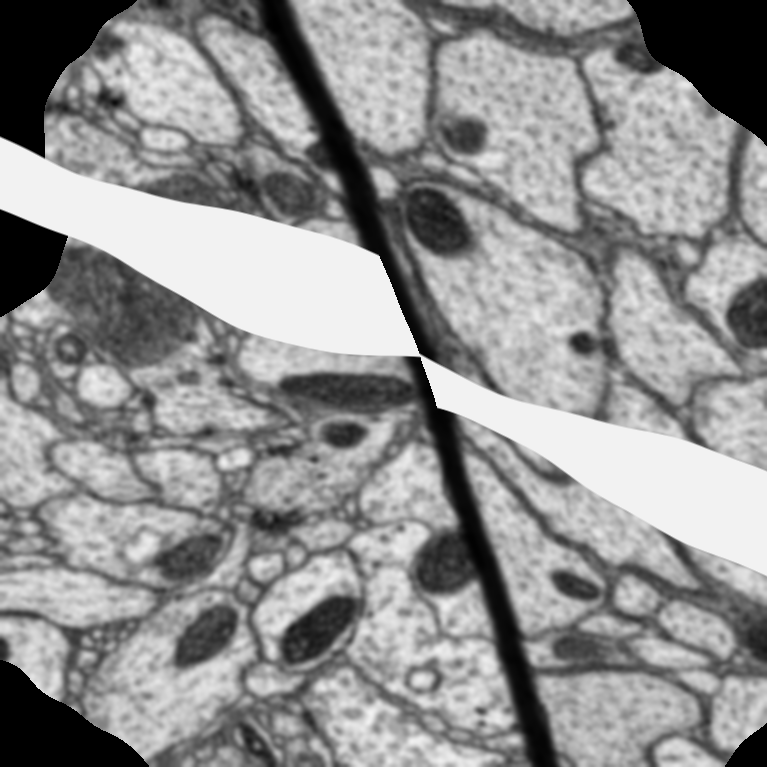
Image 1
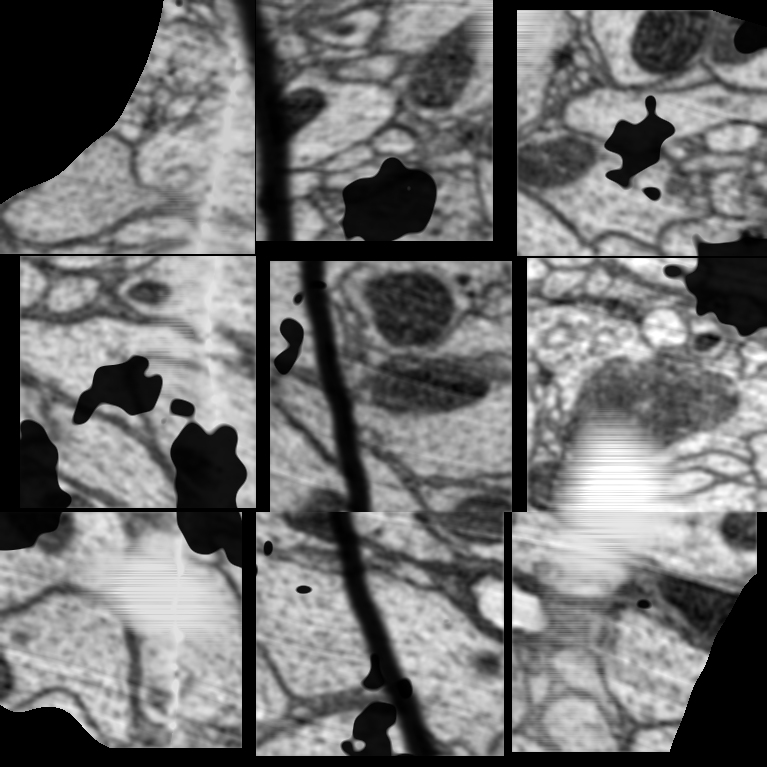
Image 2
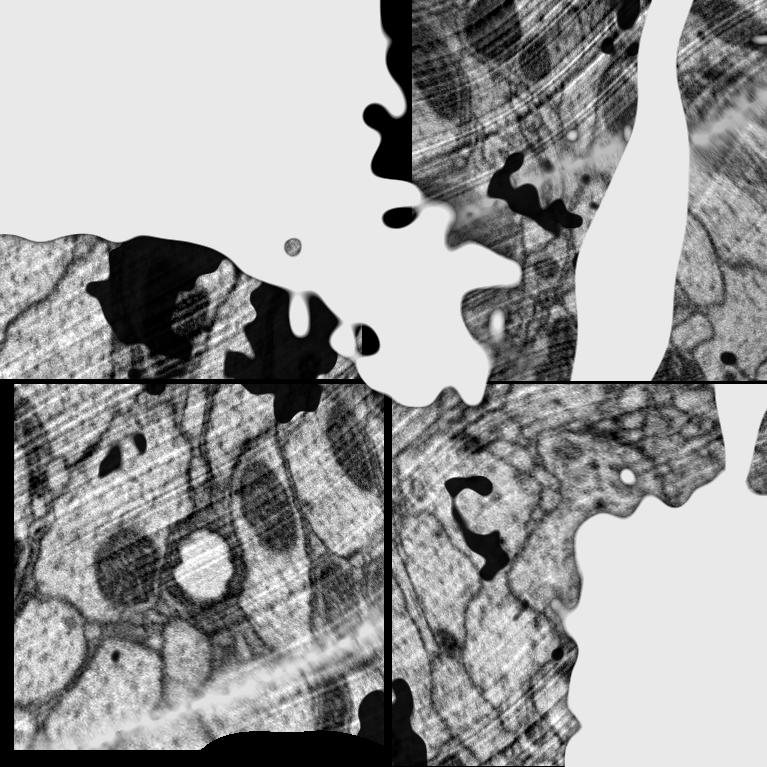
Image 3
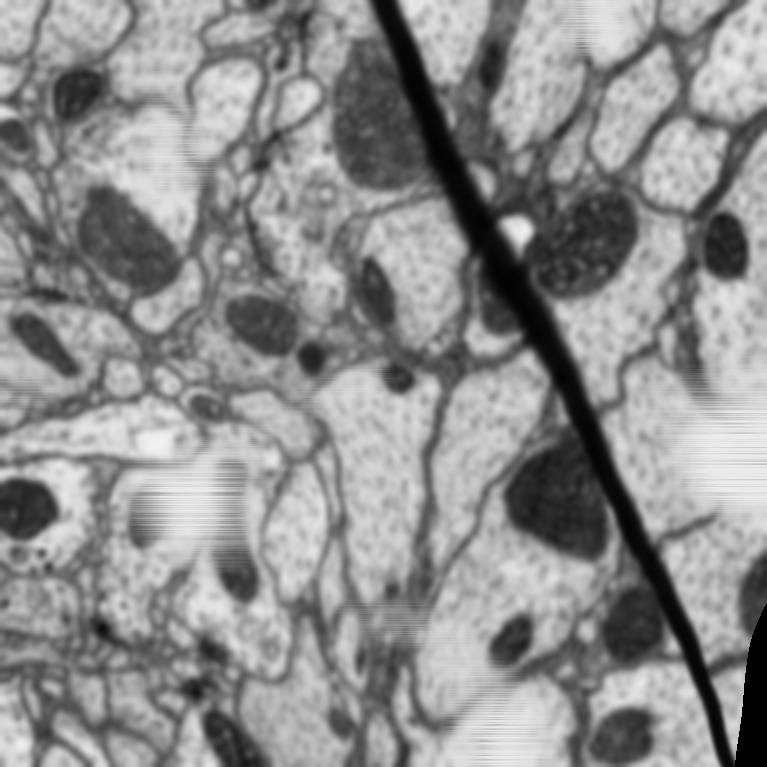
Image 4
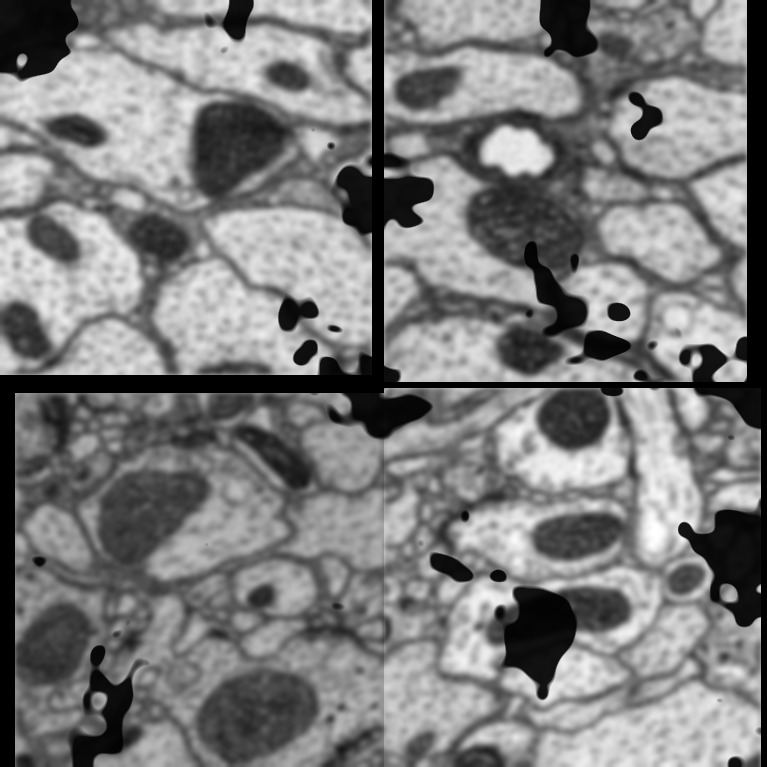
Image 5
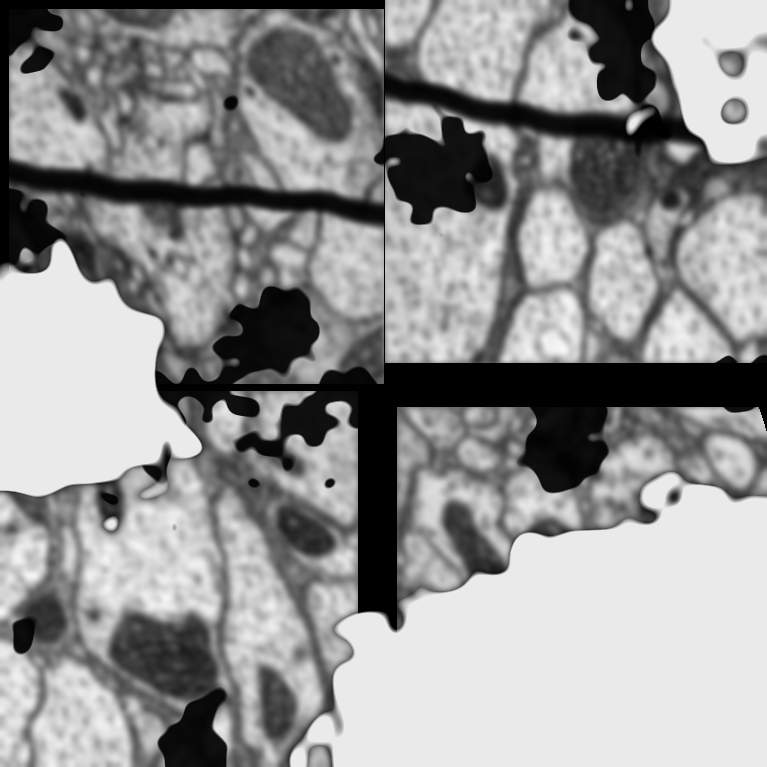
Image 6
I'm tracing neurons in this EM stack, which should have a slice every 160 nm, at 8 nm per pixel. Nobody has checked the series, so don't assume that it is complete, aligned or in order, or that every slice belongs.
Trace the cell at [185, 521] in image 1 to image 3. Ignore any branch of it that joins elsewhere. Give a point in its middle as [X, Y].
[700, 165]

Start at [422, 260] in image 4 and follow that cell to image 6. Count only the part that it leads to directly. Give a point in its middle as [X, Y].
[47, 155]

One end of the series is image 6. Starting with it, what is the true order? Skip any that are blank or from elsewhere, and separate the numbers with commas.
6, 5, 4, 3, 2, 1

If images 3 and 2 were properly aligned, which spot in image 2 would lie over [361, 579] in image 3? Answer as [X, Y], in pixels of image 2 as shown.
[563, 454]

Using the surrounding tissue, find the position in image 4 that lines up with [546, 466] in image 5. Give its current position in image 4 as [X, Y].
[76, 535]

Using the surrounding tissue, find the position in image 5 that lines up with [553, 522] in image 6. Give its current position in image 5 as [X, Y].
[541, 538]

